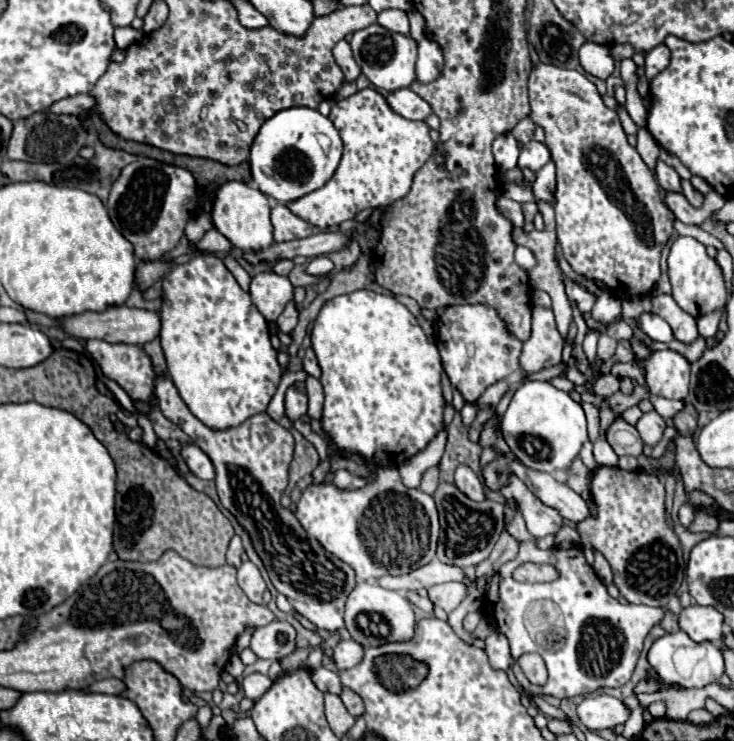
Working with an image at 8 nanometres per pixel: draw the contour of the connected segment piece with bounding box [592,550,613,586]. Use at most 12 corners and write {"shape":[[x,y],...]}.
{"shape":[[597,550],[592,567],[606,586],[613,573],[608,561]]}

